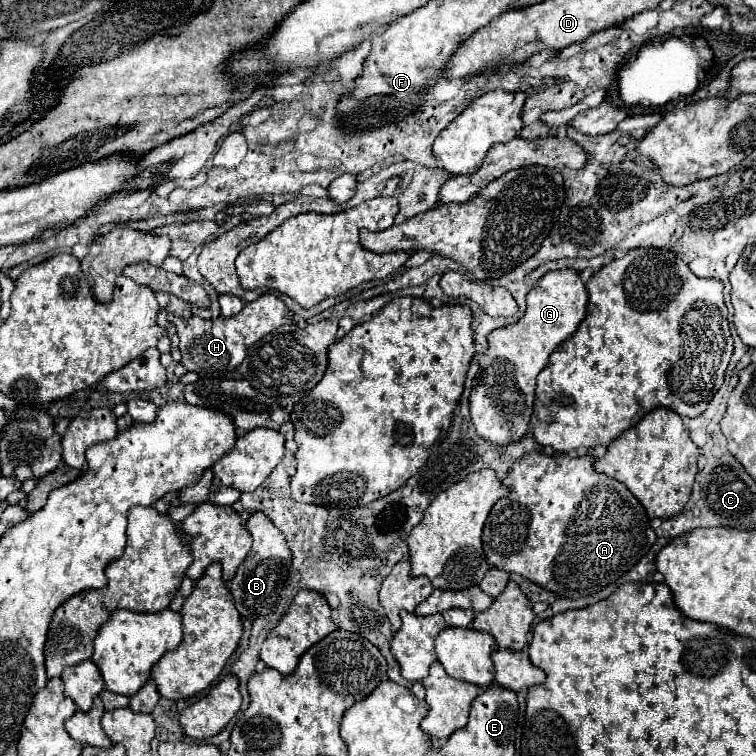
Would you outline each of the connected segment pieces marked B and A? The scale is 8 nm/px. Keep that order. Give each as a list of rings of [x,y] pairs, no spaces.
[[[253,512],[245,526],[253,536],[253,546],[247,558],[237,568],[235,578],[229,582],[229,590],[239,614],[243,618],[255,620],[257,616],[269,614],[271,608],[277,604],[279,594],[291,570],[291,550],[285,536],[279,532],[279,528],[273,522],[269,522],[269,518],[263,512]]]
[[[529,452],[513,464],[511,472],[503,478],[503,486],[509,494],[491,508],[483,526],[485,558],[493,568],[525,576],[553,594],[577,600],[599,592],[633,568],[655,542],[655,532],[649,526],[645,508],[627,486],[595,472],[591,456],[547,456],[543,452]]]

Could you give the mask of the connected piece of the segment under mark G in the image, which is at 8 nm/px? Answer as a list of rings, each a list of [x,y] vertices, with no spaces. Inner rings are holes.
[[[571,268],[553,270],[553,272],[547,272],[537,282],[537,286],[527,294],[527,310],[525,310],[523,318],[519,318],[511,326],[497,328],[487,336],[489,348],[479,360],[481,372],[477,374],[475,388],[469,396],[471,420],[481,438],[485,438],[493,444],[505,446],[509,442],[519,440],[521,436],[525,436],[529,432],[529,420],[533,414],[533,400],[535,400],[535,378],[545,368],[549,354],[561,344],[561,340],[569,338],[577,330],[577,326],[585,318],[585,312],[587,312],[587,288],[585,288],[583,280],[579,278],[579,272],[571,270]]]

